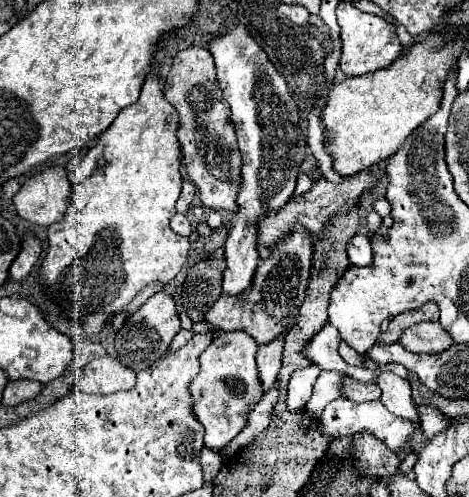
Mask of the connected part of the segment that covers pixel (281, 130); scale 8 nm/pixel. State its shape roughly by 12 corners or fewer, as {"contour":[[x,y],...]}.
{"contour":[[244,27],[210,43],[242,153],[224,293],[306,153],[286,81]]}

